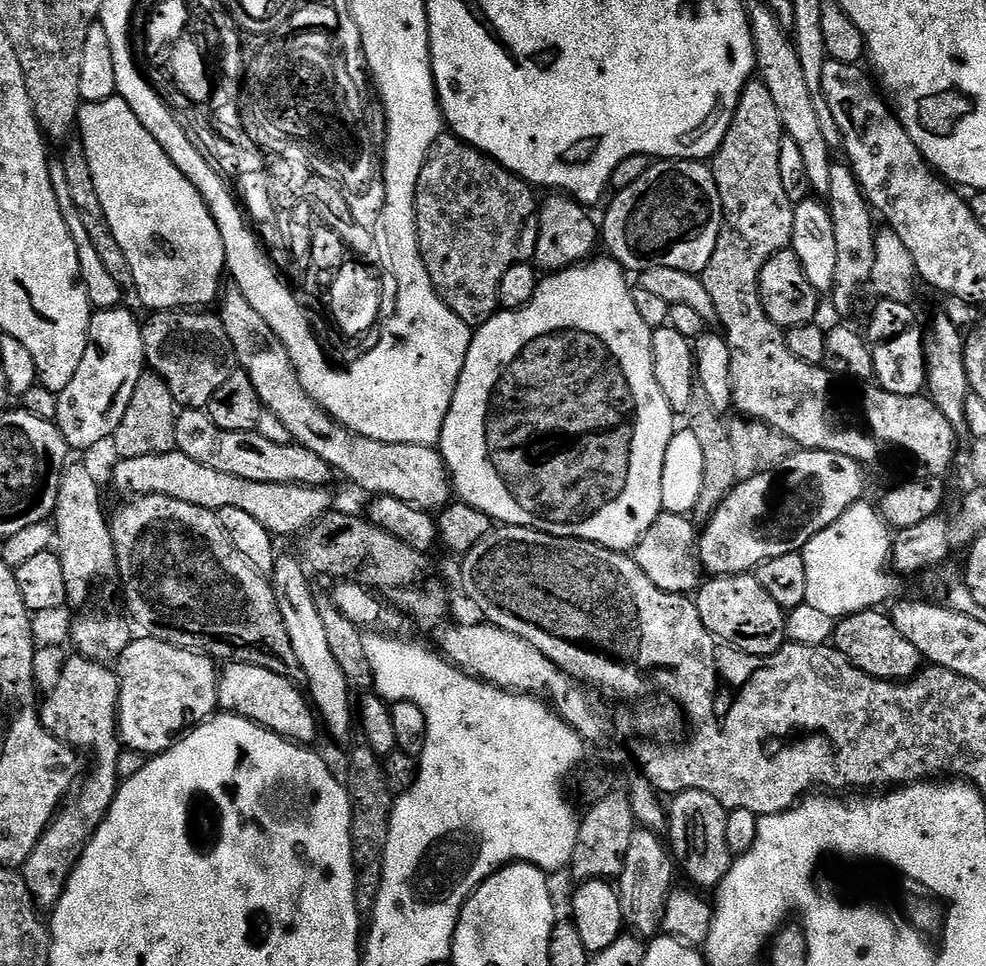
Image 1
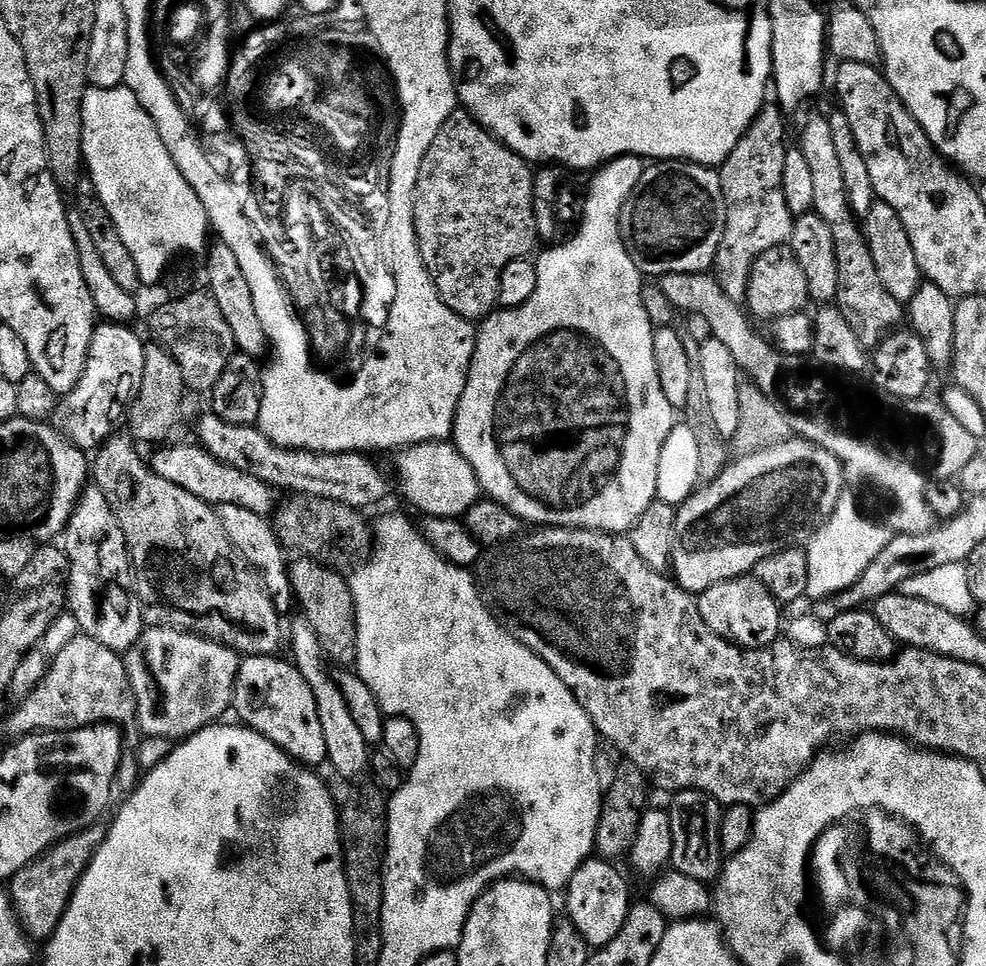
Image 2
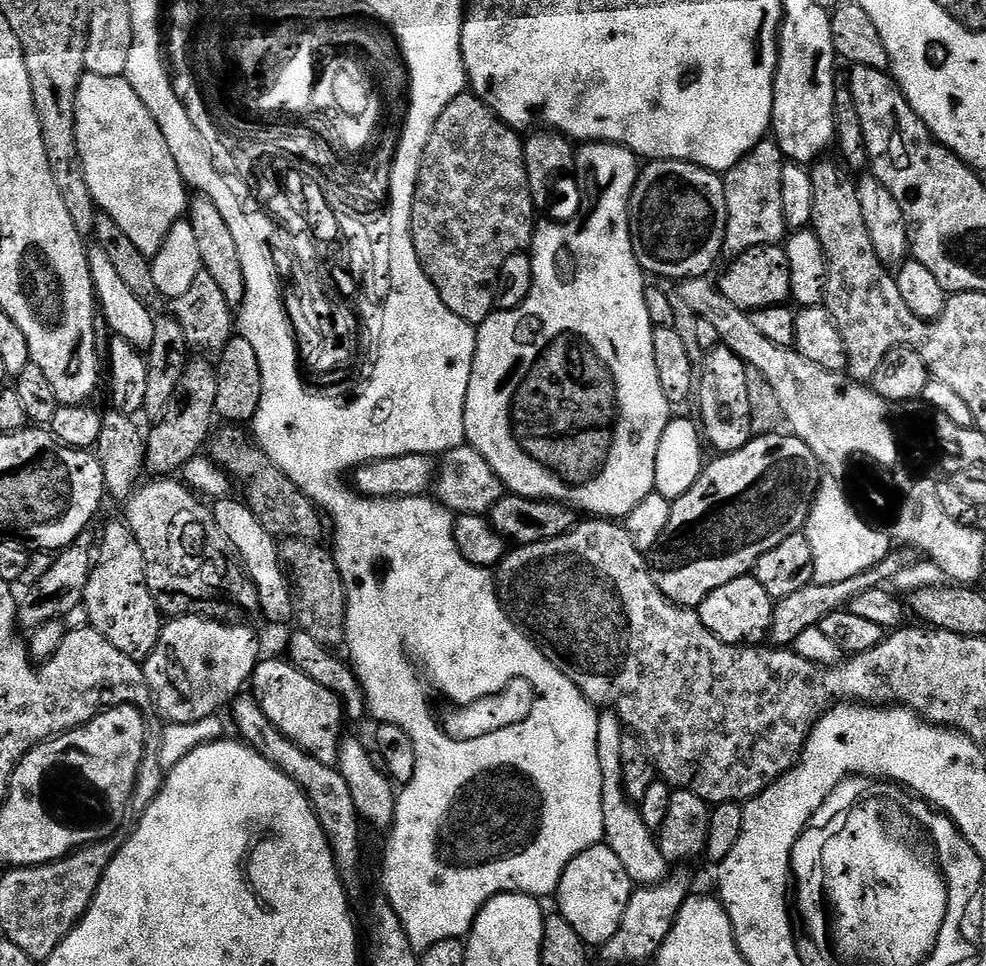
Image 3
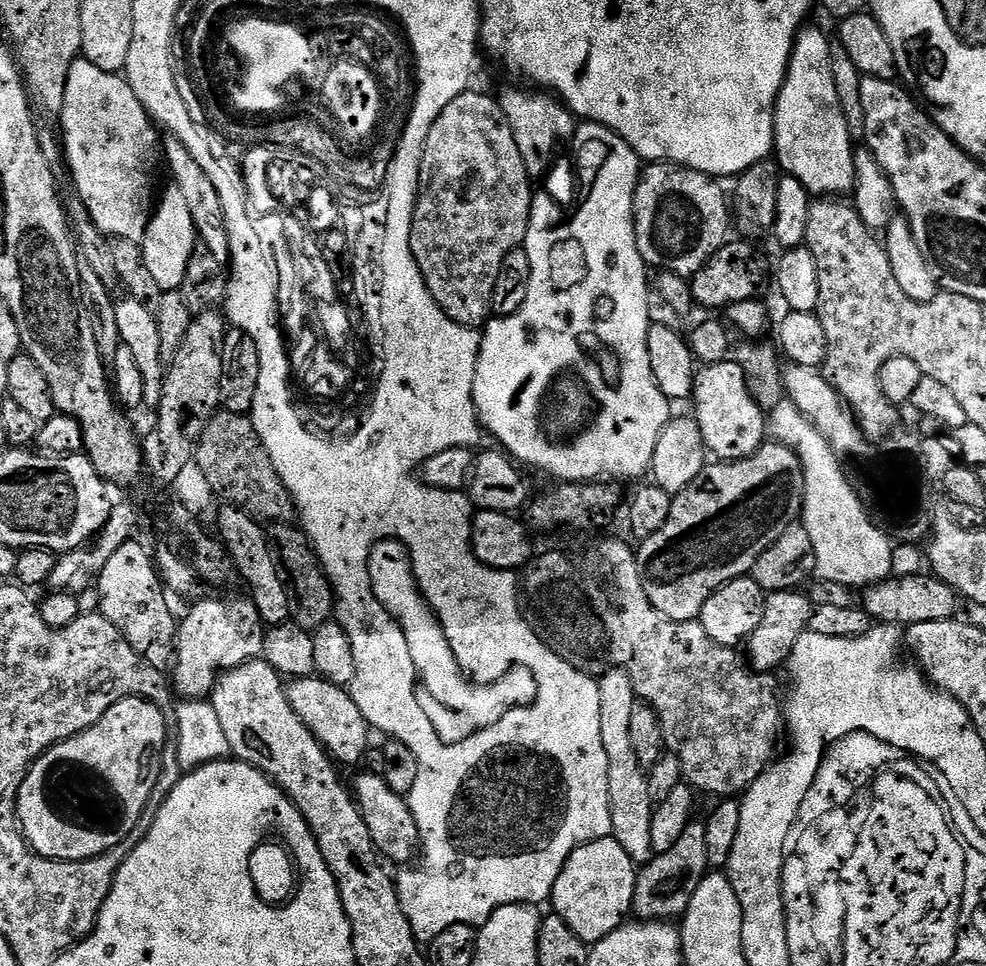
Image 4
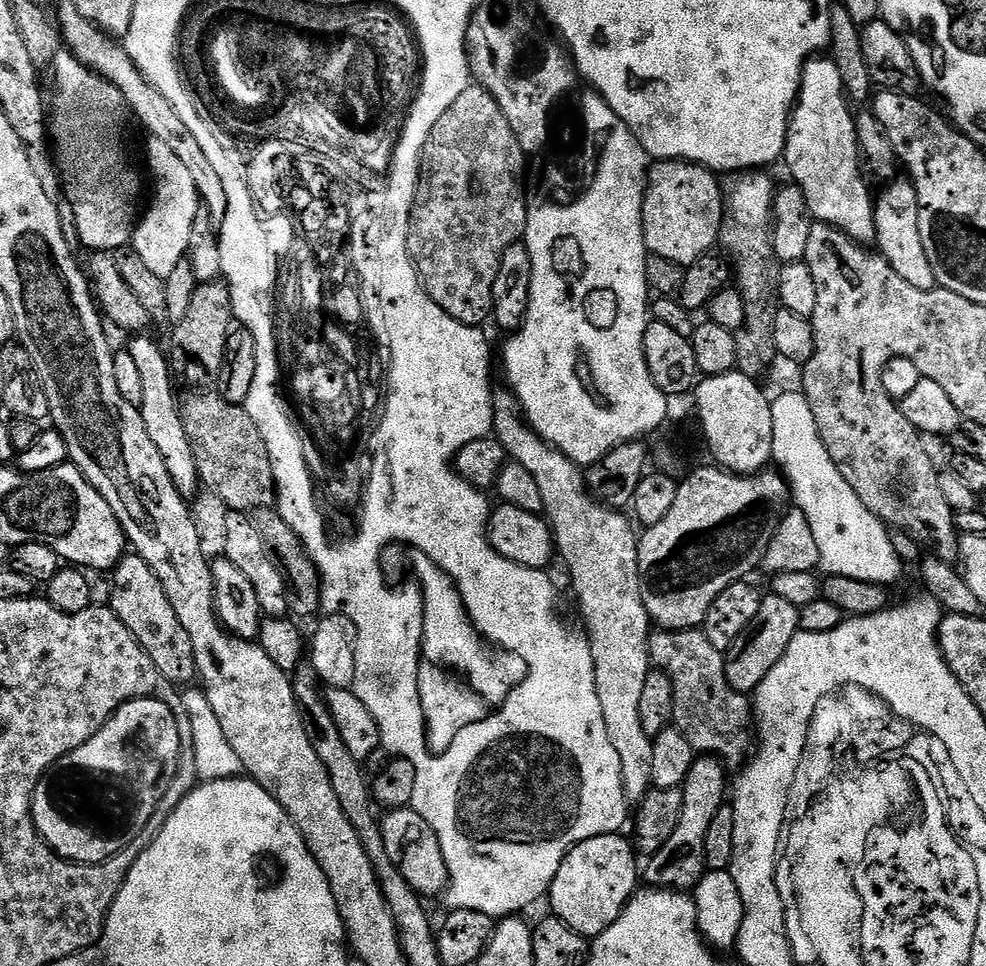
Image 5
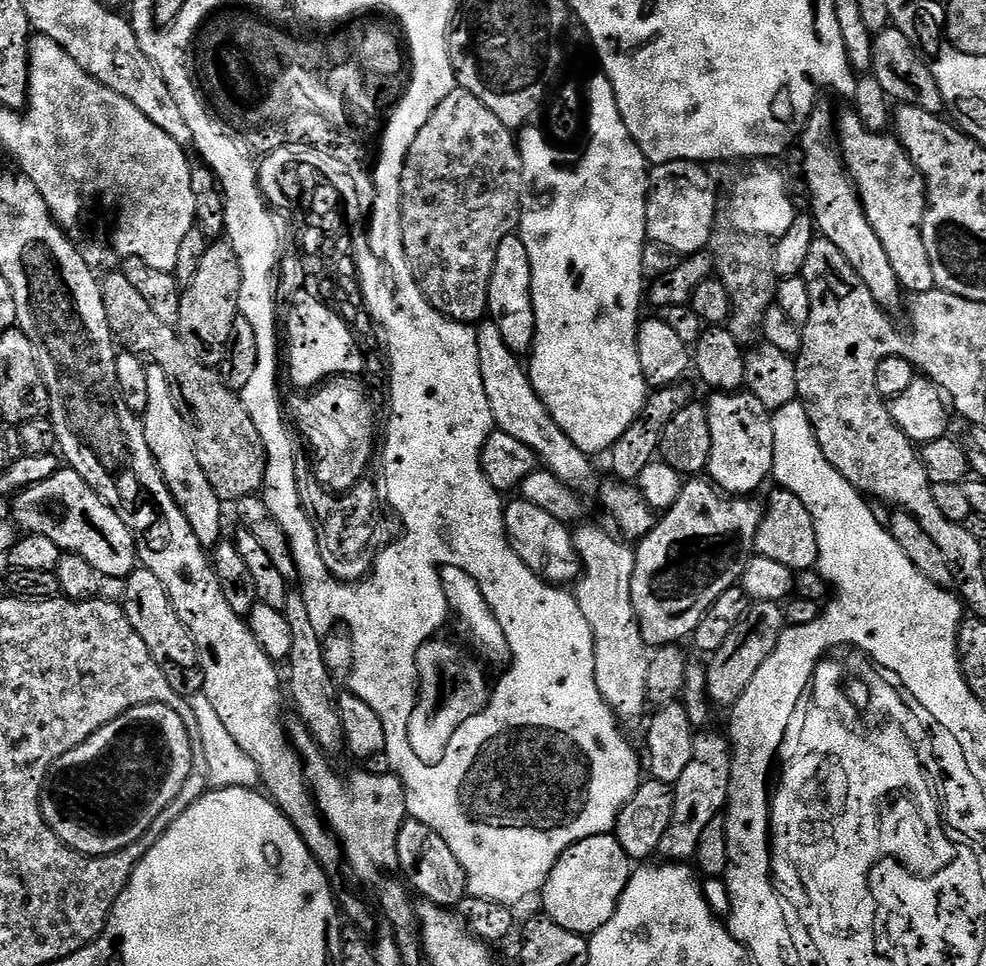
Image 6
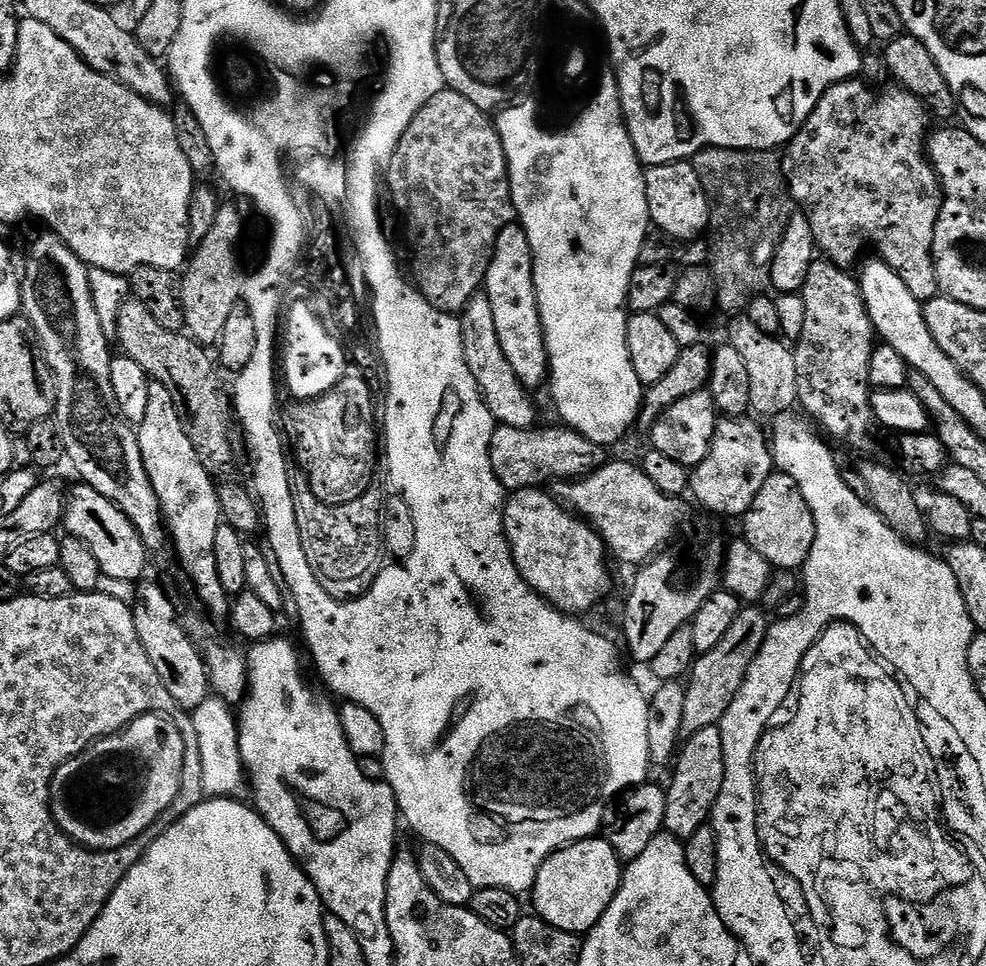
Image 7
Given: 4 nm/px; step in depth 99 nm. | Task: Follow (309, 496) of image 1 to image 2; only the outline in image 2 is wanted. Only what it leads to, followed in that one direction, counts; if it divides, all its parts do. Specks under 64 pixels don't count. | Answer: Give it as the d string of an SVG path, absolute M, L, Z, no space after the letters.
M176 444L173 448L164 446L156 457L151 457L150 467L158 478L166 478L166 482L174 482L174 486L182 486L186 494L194 494L194 498L202 498L202 502L225 504L226 506L243 506L246 510L254 510L254 514L271 517L277 507L277 493L266 482L254 478L254 474L246 474L242 470L234 470L234 466L226 466L226 462L218 462L205 448L192 444Z

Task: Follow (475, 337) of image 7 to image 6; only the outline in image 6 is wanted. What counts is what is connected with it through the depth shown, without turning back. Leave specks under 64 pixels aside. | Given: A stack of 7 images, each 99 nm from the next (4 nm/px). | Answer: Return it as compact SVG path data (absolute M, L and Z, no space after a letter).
M491 318L485 319L476 328L478 342L478 366L482 370L482 382L486 390L486 398L490 402L493 425L499 431L510 434L510 438L518 438L522 446L528 446L536 455L537 461L547 471L554 473L564 484L574 489L583 489L583 484L592 480L592 464L589 453L584 452L554 422L550 410L534 390L528 377L528 369L521 357L506 346L498 326L494 326Z

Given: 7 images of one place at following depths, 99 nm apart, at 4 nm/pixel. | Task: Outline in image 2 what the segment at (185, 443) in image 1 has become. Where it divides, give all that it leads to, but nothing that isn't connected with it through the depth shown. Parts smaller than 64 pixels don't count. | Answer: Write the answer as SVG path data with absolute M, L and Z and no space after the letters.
M205 414L197 426L199 447L205 448L218 462L234 466L246 474L254 474L274 490L284 494L313 496L319 500L342 502L351 508L369 510L394 492L394 480L375 464L371 455L363 452L307 452L305 448L280 448L270 442L267 432L247 424L234 426L222 418Z

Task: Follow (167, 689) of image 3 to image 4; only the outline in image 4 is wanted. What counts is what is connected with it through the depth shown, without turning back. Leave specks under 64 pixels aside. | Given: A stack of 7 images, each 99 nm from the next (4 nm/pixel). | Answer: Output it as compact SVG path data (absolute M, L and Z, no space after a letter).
M250 598L198 601L182 616L176 630L176 651L170 668L175 695L186 700L211 697L223 673L248 664L263 653L265 631L265 622Z

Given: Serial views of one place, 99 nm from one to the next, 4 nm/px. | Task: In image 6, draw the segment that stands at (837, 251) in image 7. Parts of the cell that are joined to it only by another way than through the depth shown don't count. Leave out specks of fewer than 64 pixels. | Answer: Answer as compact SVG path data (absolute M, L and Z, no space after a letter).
M855 110L839 113L838 116L838 148L846 165L846 171L852 177L860 193L860 205L864 208L870 226L878 234L878 242L882 242L882 250L886 250L886 258L890 258L890 266L894 266L894 274L898 274L901 289L909 293L928 292L936 287L934 269L930 266L930 254L926 254L926 246L922 238L924 215L928 209L928 187L922 173L916 170L908 151L900 144L895 135L872 132L863 124L862 118Z

